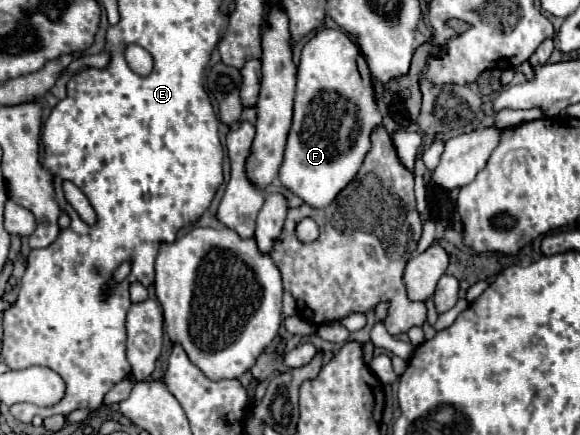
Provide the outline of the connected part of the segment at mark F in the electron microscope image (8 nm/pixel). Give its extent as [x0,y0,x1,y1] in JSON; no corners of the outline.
[279,28,381,206]

